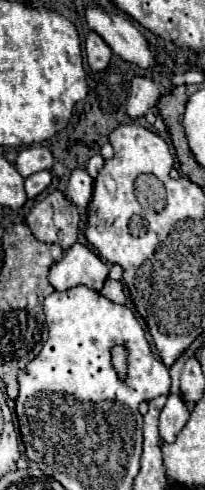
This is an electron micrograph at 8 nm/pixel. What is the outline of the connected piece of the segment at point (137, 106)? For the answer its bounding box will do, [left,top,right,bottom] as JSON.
[128,75,160,117]

